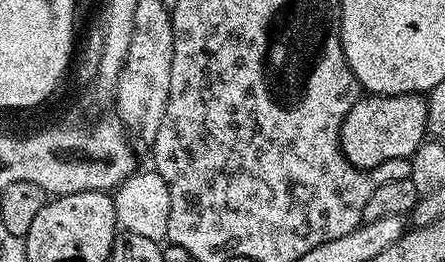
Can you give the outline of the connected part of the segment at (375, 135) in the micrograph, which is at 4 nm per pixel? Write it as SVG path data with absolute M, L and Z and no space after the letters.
M373 94L360 97L359 101L353 104L353 108L349 108L349 116L345 116L339 129L339 147L349 164L359 170L371 170L385 160L411 159L427 137L427 99L424 95Z

